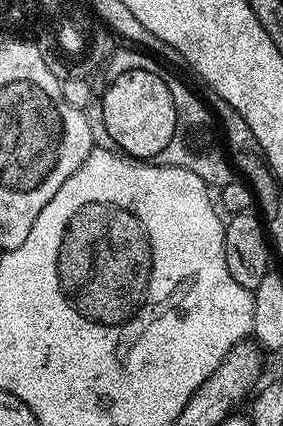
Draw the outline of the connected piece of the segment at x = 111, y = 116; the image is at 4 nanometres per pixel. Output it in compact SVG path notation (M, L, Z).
M144 70L120 71L116 77L118 78L106 88L105 95L102 98L100 95L99 98L99 106L101 102L101 122L105 125L105 134L114 142L112 145L120 153L130 158L138 160L156 159L157 154L163 152L163 148L167 148L171 136L177 133L175 100L171 100L171 92L167 92L167 84L157 82L159 78L153 78L153 74L146 74Z

